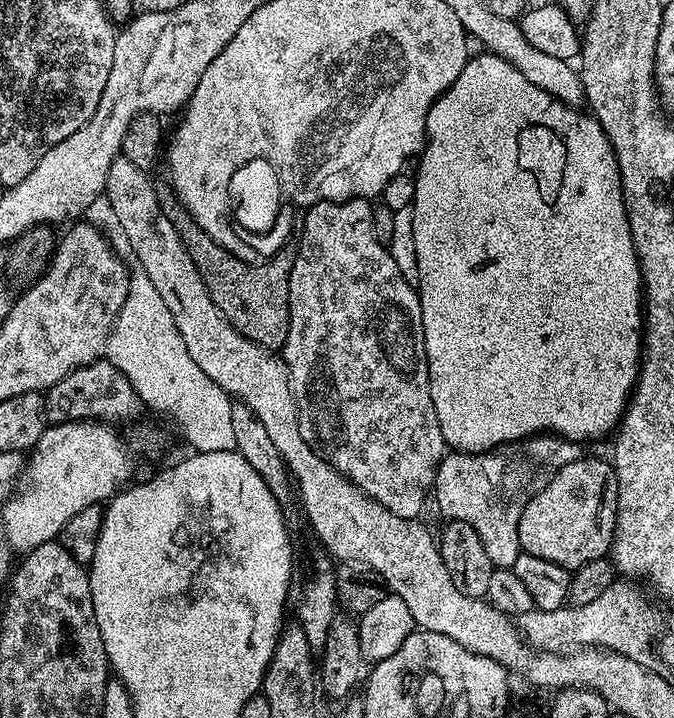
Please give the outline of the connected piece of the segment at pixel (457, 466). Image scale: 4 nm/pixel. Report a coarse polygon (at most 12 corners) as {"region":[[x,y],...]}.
{"region":[[537,434],[511,450],[449,451],[444,518],[474,526],[493,568],[522,551],[522,510],[577,441]]}

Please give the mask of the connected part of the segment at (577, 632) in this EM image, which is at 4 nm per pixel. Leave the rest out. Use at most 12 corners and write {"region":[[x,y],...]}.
{"region":[[614,582],[594,602],[527,612],[543,652],[591,646],[640,660],[655,606]]}

